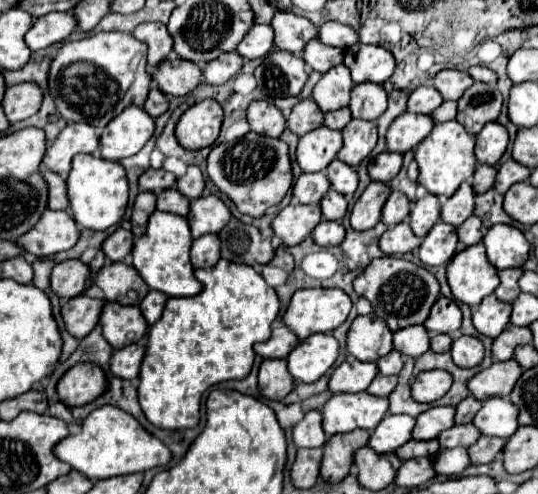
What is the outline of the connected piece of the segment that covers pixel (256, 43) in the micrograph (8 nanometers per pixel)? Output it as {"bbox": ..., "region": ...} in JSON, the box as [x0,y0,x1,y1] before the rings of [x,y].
{"bbox":[237,25,273,59],"region":[[[253,25],[253,29],[239,43],[237,53],[243,59],[259,59],[269,55],[273,49],[273,33],[271,25]]]}

